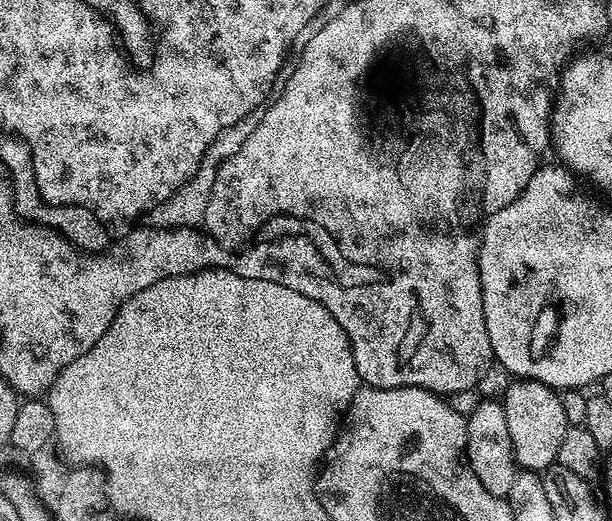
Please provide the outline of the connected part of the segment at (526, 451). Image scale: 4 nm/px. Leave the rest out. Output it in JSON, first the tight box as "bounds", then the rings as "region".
{"bounds":[501,378,568,472],"region":[[[531,378],[512,381],[501,395],[505,408],[505,420],[509,424],[509,436],[513,440],[516,467],[545,472],[556,465],[561,452],[561,440],[565,440],[568,428],[565,408],[561,408],[559,394],[550,386]]]}

